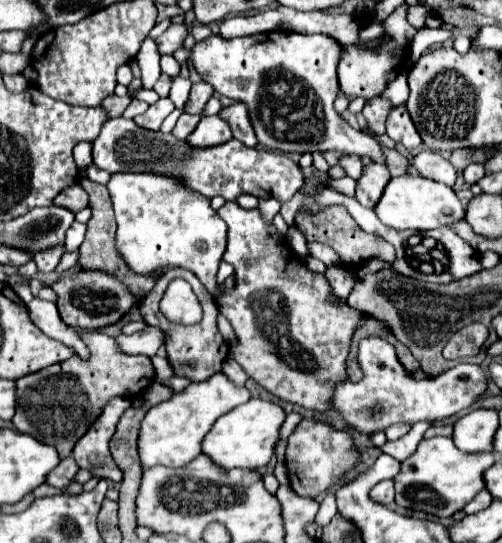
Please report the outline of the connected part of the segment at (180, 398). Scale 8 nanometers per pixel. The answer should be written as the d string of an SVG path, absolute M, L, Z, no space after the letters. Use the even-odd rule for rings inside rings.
M218 372L204 382L188 384L182 392L172 394L170 400L164 400L164 402L152 406L142 420L140 438L138 438L142 466L148 468L148 466L162 464L162 466L180 468L180 466L188 464L192 458L202 454L202 440L210 432L214 422L222 414L234 410L236 406L248 402L250 398L252 396L250 396L248 388L236 386L222 372Z

